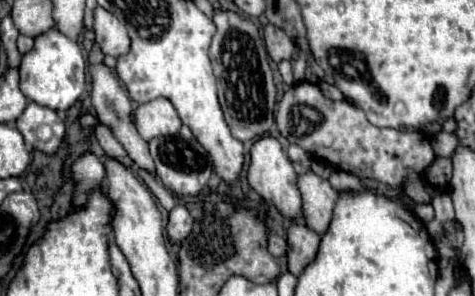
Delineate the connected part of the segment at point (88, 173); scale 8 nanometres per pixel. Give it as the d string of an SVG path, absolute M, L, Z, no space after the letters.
M85 153L73 163L73 177L77 181L77 195L73 199L73 205L81 207L85 205L87 193L97 189L103 183L105 167L93 153Z

